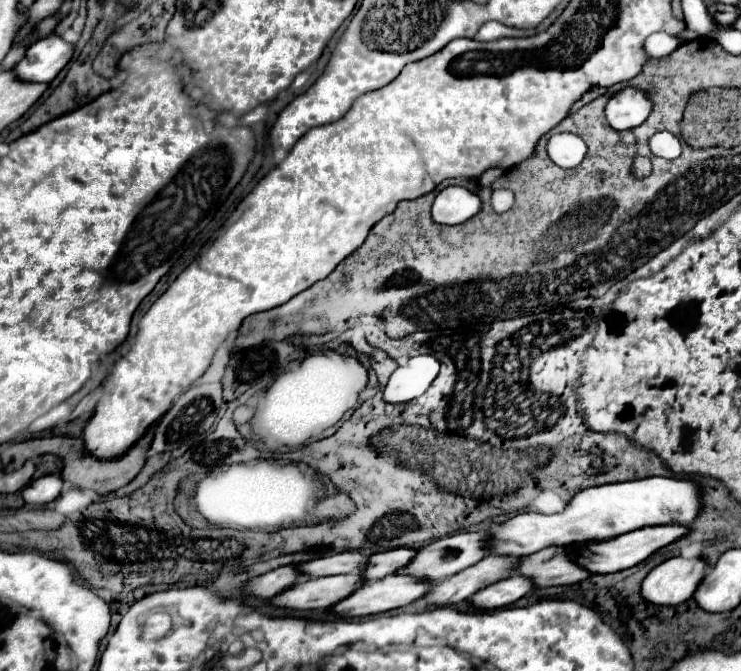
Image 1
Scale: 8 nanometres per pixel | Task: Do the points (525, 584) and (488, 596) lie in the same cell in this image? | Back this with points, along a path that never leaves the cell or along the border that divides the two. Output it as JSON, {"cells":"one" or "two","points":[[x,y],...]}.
{"cells":"one","points":[[491,590]]}

